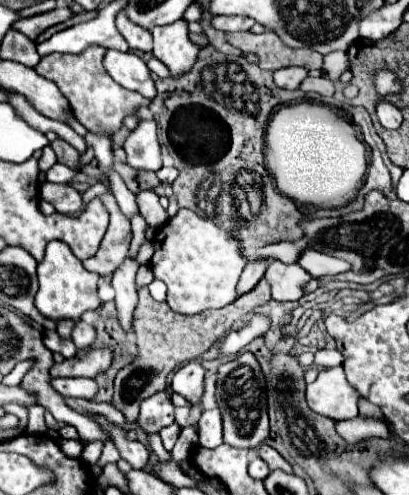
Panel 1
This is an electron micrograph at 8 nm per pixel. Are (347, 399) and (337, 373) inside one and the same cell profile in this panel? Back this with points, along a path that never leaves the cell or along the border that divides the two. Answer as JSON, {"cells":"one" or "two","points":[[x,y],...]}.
{"cells":"one","points":[[339,386]]}

